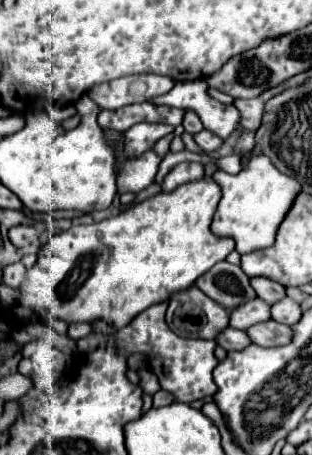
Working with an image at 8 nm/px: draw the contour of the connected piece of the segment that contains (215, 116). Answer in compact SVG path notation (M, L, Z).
M204 79L177 82L165 96L153 98L153 104L167 104L183 110L193 110L203 126L219 138L229 138L241 122L241 112L235 106L225 106L209 96L209 86Z

